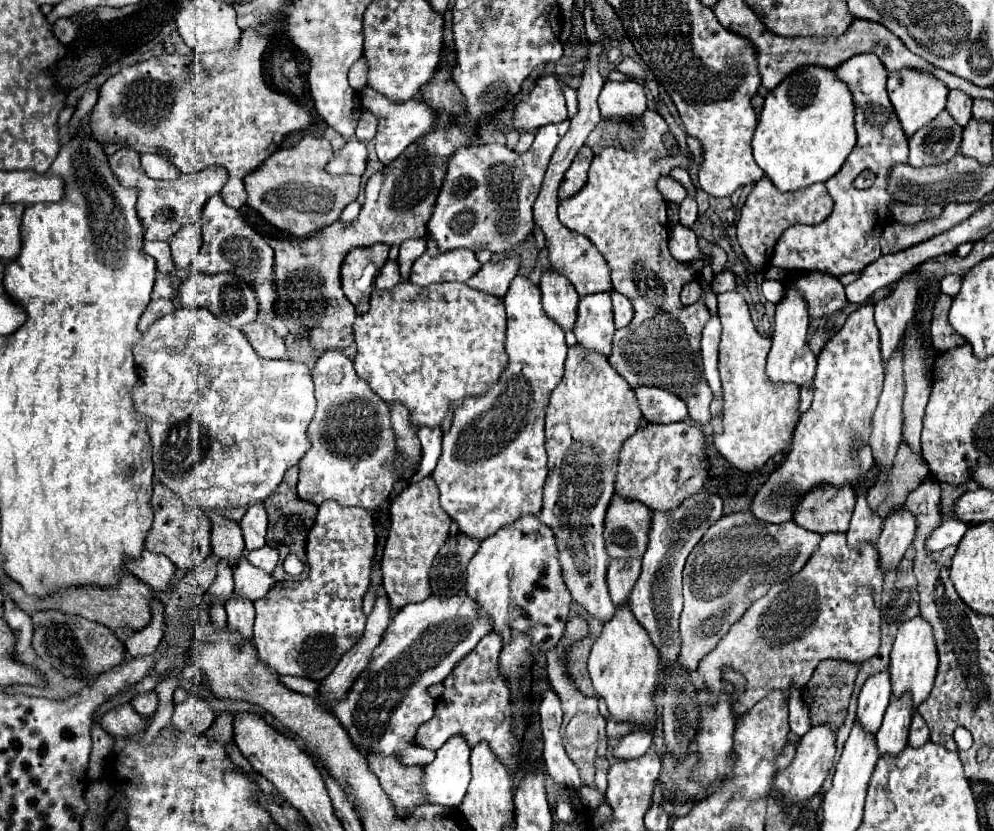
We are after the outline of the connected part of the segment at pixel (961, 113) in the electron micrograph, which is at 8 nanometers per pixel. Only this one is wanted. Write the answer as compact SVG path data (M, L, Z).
M951 90L947 96L947 110L951 112L951 116L957 120L957 124L965 126L971 118L971 96L965 96L965 92L961 90Z

